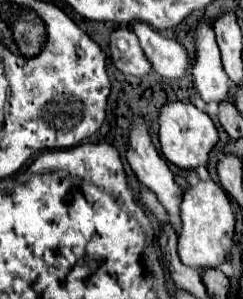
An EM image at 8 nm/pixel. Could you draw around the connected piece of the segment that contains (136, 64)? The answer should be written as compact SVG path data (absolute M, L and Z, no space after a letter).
M120 28L110 36L110 54L114 66L130 76L148 76L152 64L148 62L136 34L130 28Z

